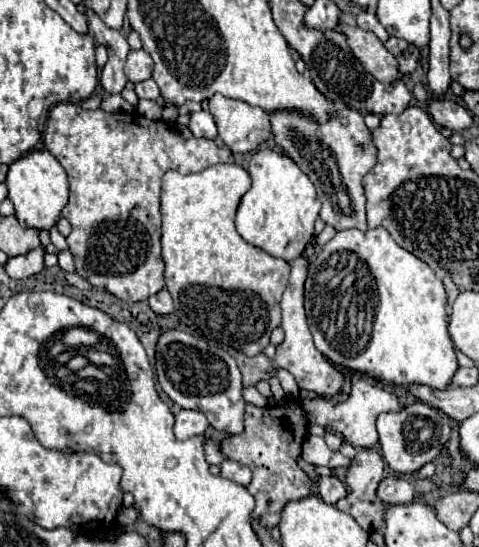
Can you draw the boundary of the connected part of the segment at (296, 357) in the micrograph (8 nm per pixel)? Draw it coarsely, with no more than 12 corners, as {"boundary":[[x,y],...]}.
{"boundary":[[312,243],[292,261],[282,295],[284,341],[274,365],[322,399],[342,393],[344,373],[312,343],[304,281]]}

